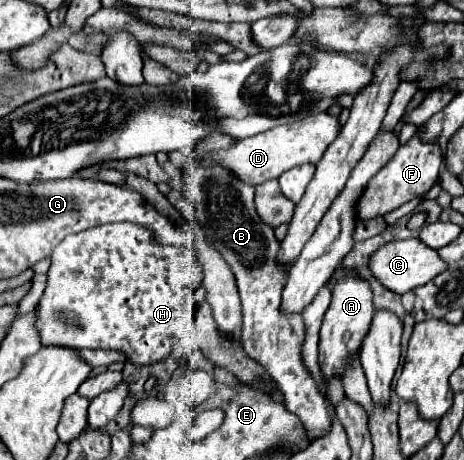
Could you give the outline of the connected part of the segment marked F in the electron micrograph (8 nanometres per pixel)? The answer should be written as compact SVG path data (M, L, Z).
M413 135L393 155L393 161L389 161L389 165L385 165L385 169L381 169L381 173L377 173L377 177L373 177L373 181L369 181L361 201L357 205L357 209L359 209L357 217L373 219L377 215L385 215L385 213L401 207L403 203L411 201L413 197L425 195L437 179L441 161L443 161L443 155L441 155L441 147L437 143L425 143L425 141L421 141L419 135Z

